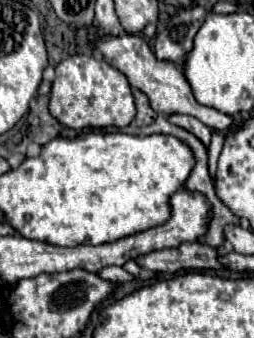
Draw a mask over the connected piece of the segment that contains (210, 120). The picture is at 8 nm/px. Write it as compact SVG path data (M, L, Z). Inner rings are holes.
M123 34L123 36L117 36L117 38L113 38L113 36L111 38L101 38L97 50L103 54L103 58L107 62L113 62L113 66L129 78L129 84L133 88L139 88L141 92L147 94L147 98L151 102L151 108L157 114L163 114L163 116L187 114L187 116L199 118L205 126L209 126L211 130L219 130L219 132L227 132L233 126L233 118L229 114L223 114L215 108L199 104L193 96L193 90L191 90L185 74L183 74L183 68L177 66L177 64L171 64L171 62L157 60L155 54L151 52L151 48L139 36Z

